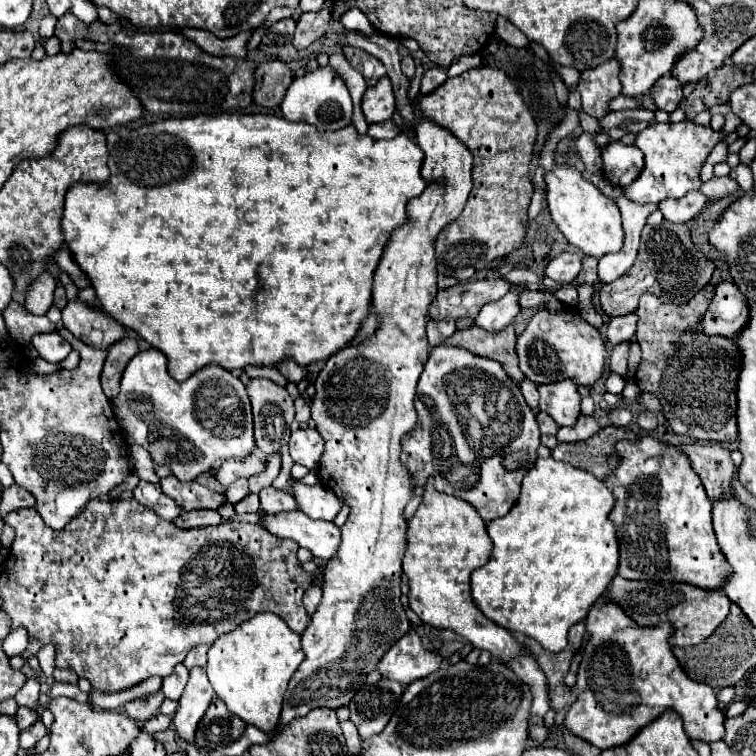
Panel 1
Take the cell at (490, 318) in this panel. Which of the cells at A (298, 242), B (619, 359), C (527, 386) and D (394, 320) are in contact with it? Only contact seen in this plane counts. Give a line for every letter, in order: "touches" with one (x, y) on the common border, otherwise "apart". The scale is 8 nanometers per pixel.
A: apart
B: apart
C: apart
D: apart

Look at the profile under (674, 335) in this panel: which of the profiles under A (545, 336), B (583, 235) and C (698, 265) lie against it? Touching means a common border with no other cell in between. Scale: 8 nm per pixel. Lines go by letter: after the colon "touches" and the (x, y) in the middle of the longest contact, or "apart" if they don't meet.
A: apart
B: apart
C: touches (667, 301)

